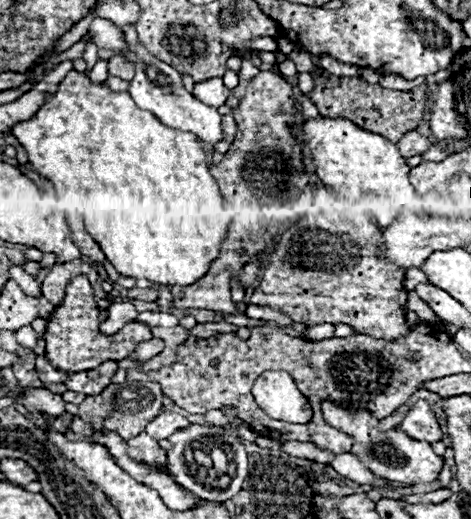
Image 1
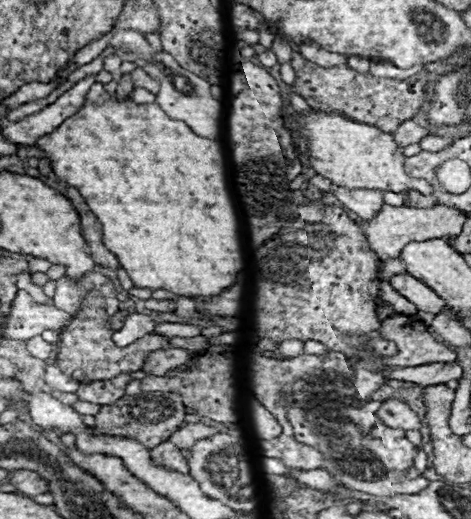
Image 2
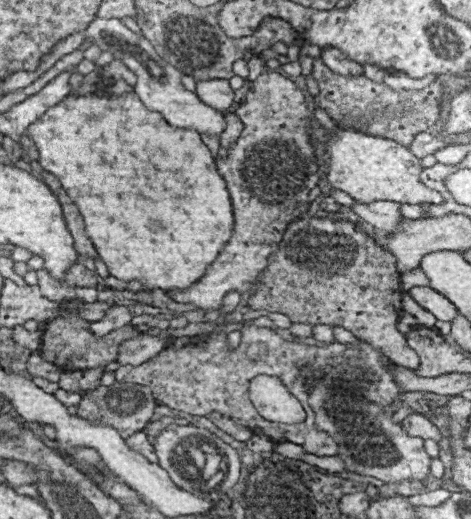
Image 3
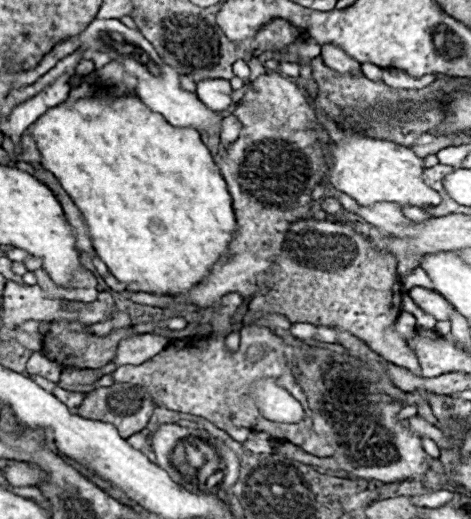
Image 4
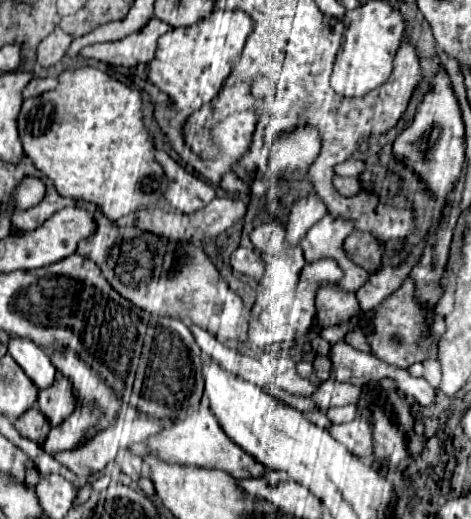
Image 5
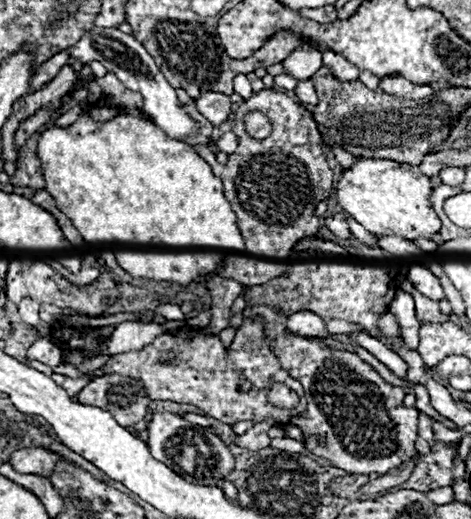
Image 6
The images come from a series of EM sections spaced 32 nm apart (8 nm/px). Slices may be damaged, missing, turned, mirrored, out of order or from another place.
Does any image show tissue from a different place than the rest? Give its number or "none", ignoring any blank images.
5

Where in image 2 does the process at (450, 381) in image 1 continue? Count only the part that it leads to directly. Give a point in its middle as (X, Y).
(433, 374)

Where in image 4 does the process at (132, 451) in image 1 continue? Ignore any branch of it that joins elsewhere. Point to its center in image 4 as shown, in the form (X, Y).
(137, 441)

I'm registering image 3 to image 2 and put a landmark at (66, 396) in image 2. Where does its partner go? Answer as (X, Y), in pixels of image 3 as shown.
(48, 385)

